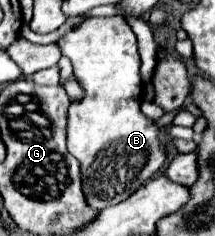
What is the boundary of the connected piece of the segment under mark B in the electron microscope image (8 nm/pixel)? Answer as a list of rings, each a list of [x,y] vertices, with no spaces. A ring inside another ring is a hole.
[[[87,18],[63,38],[59,38],[61,54],[67,56],[73,64],[75,76],[85,90],[83,100],[71,104],[67,118],[67,150],[81,164],[81,180],[85,202],[91,208],[103,210],[111,204],[119,204],[127,200],[139,186],[149,182],[149,178],[163,166],[165,150],[159,146],[157,134],[159,126],[153,126],[153,120],[143,116],[140,110],[142,102],[142,82],[139,78],[141,59],[137,46],[137,36],[131,26],[119,18]]]

